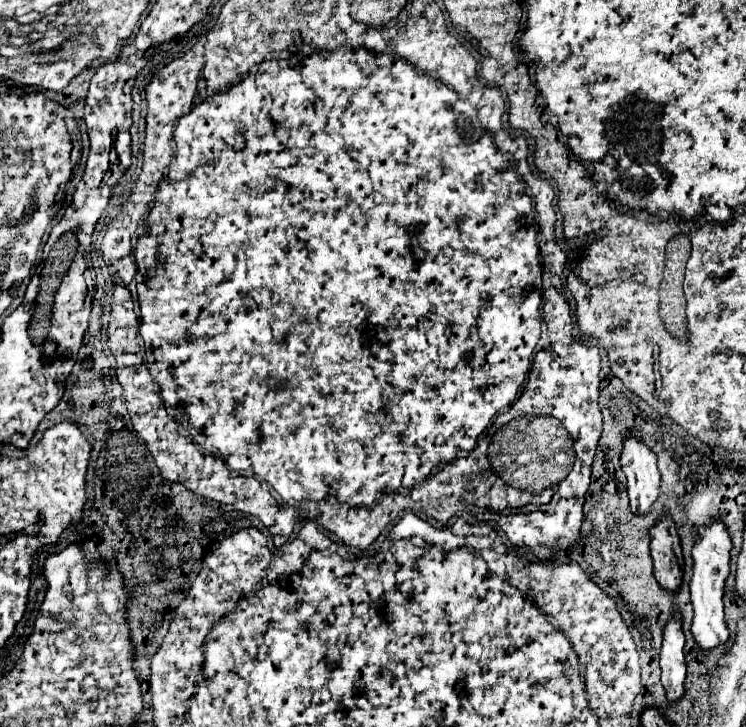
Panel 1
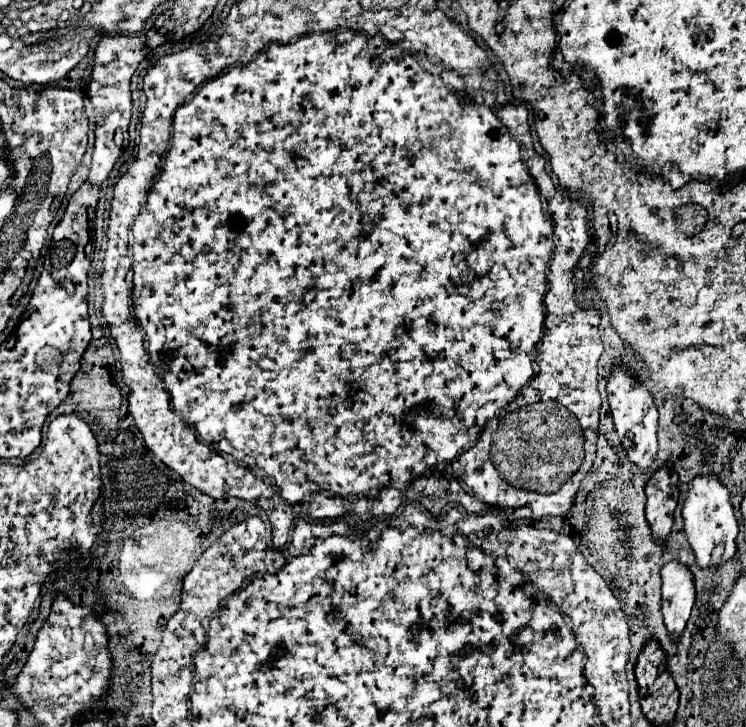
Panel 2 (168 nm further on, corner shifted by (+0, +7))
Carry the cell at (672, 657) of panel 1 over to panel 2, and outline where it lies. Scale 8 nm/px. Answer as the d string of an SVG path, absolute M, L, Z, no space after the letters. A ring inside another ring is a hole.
M669 561L661 567L663 579L663 617L671 637L677 639L685 629L691 607L695 603L695 581L687 565Z

